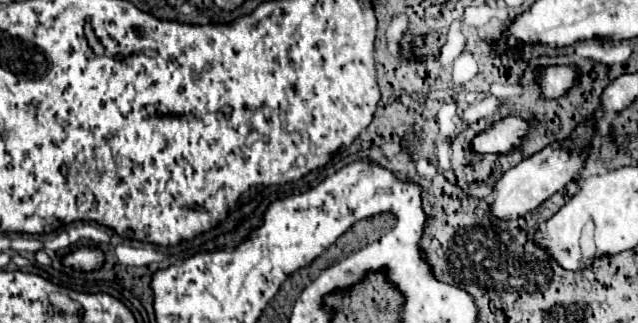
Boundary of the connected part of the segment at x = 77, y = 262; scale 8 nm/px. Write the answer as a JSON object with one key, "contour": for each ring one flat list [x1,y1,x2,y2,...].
{"contour":[[77,248,63,258,63,264,75,270,97,270,103,264,103,252,99,248]]}

